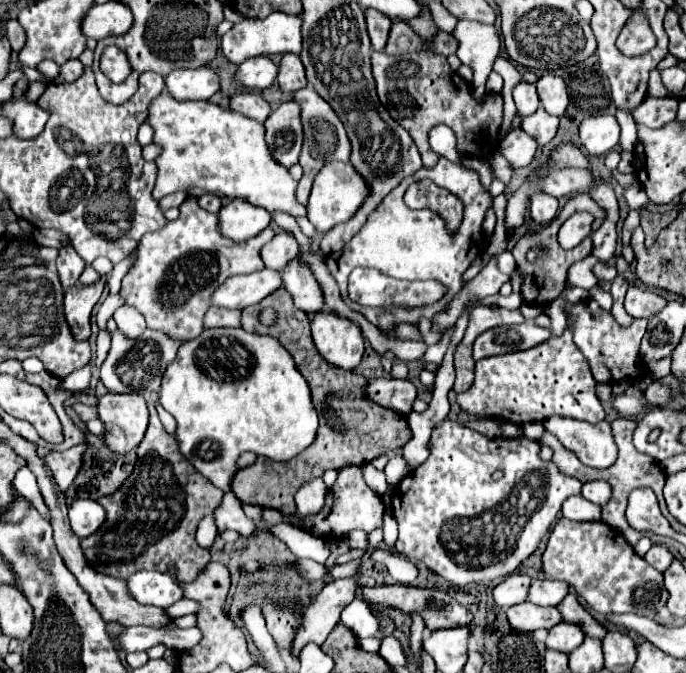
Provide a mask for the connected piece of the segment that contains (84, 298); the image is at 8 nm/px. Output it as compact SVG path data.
M98 279L94 285L66 289L64 317L70 323L74 339L84 341L90 337L90 313L102 295L102 289L104 289L104 279Z

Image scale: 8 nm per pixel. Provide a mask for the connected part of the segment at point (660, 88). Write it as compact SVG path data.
M652 69L652 71L650 71L648 93L650 93L652 97L664 97L664 95L670 95L670 93L666 91L666 87L662 85L662 81L660 81L660 71L658 71L658 69Z

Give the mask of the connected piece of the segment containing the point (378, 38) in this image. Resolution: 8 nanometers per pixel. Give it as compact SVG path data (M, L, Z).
M366 9L366 23L368 23L368 35L370 35L370 41L372 41L372 49L384 51L392 21L376 9Z

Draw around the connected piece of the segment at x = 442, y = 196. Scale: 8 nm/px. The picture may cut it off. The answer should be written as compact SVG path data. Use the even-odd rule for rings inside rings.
M421 180L411 184L405 195L404 202L411 209L430 209L442 215L446 227L456 231L462 219L462 201L430 180Z

